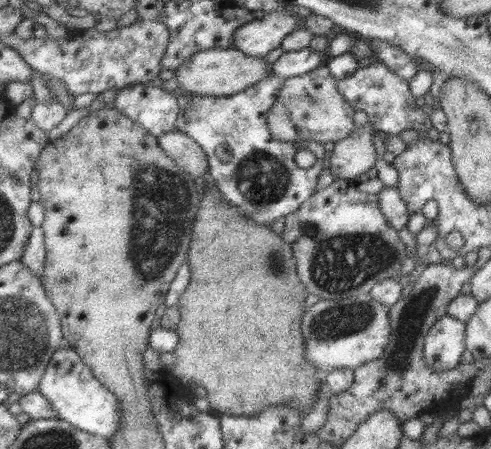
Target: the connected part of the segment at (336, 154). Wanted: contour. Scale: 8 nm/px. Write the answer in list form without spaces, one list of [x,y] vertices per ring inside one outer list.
[[[368,123],[364,128],[354,127],[349,136],[334,144],[333,154],[329,157],[326,166],[335,179],[352,181],[373,166],[374,134],[375,130]]]

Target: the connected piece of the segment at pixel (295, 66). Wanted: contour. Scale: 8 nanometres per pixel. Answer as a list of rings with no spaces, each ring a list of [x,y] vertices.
[[[308,47],[302,50],[285,51],[271,64],[272,75],[282,80],[291,76],[302,76],[305,72],[311,72],[313,68],[325,64],[327,58],[326,54],[315,52]]]

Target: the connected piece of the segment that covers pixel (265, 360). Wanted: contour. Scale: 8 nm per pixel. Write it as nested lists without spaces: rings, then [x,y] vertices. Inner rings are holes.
[[[208,185],[204,187],[203,194],[200,195],[198,209],[192,222],[191,240],[188,244],[186,262],[189,272],[191,272],[191,280],[189,280],[189,286],[185,288],[185,292],[179,296],[178,302],[175,304],[180,319],[174,330],[178,341],[172,350],[175,355],[175,362],[170,369],[171,375],[179,380],[182,386],[202,386],[206,390],[206,398],[210,408],[221,413],[234,416],[255,416],[255,413],[267,407],[289,405],[297,409],[301,416],[305,416],[317,398],[321,383],[311,377],[317,368],[311,366],[302,357],[303,338],[299,334],[299,316],[304,313],[303,301],[308,294],[297,276],[296,260],[292,255],[290,244],[282,239],[281,233],[273,232],[267,223],[257,224],[253,219],[247,218],[236,206],[225,200],[215,186]]]

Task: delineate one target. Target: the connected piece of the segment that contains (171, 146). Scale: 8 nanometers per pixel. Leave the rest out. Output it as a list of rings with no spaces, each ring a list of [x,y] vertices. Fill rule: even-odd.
[[[173,128],[156,138],[159,148],[172,158],[188,175],[193,178],[202,176],[208,170],[203,150],[191,139]]]

